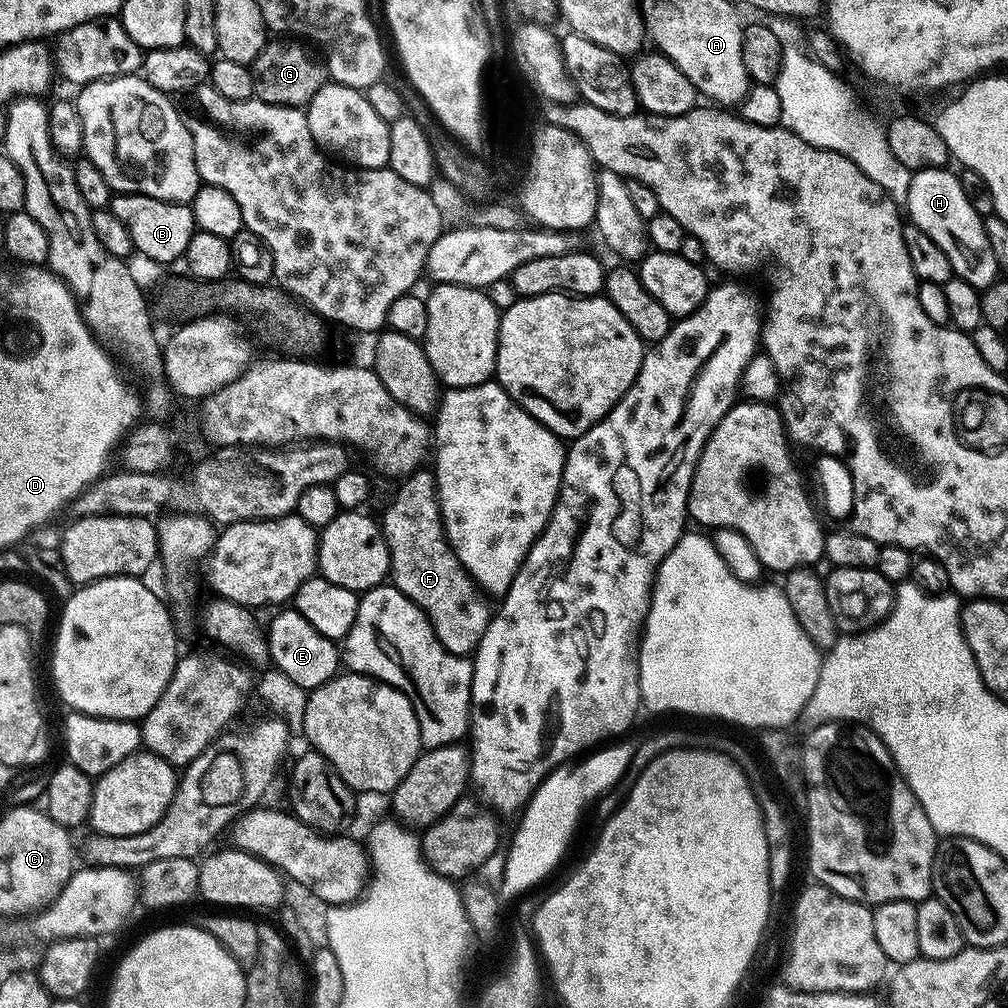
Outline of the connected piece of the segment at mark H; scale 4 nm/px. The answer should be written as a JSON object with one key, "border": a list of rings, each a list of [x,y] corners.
{"border":[[[922,168],[909,176],[912,177],[906,180],[907,219],[932,239],[946,258],[950,258],[952,275],[981,290],[996,283],[1000,267],[994,262],[994,253],[986,239],[984,217],[974,210],[970,198],[966,198],[959,175],[948,168]]]}

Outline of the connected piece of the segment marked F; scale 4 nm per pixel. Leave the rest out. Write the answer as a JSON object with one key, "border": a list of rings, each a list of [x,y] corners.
{"border":[[[417,470],[399,481],[400,489],[384,512],[382,531],[392,563],[390,580],[424,611],[434,634],[438,634],[438,642],[450,654],[471,657],[494,612],[491,607],[488,609],[489,601],[448,544],[440,517],[436,478],[431,471],[424,471]]]}

